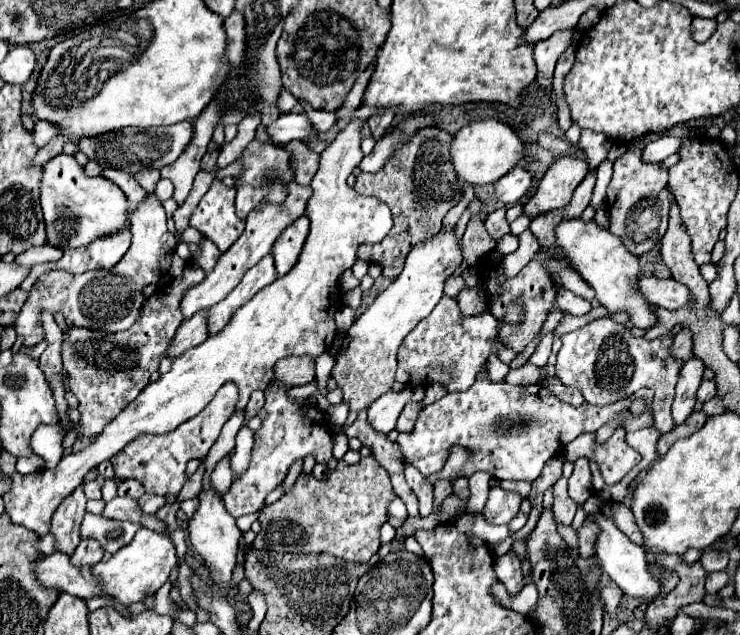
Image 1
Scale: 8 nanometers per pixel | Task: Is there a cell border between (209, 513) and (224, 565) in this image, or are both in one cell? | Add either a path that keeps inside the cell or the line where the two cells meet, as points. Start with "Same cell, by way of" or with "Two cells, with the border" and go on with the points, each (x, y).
Same cell, by way of (216, 539)

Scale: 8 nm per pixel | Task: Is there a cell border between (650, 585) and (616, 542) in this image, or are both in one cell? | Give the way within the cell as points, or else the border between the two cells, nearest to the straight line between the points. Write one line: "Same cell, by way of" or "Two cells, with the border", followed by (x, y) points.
Same cell, by way of (630, 565)

